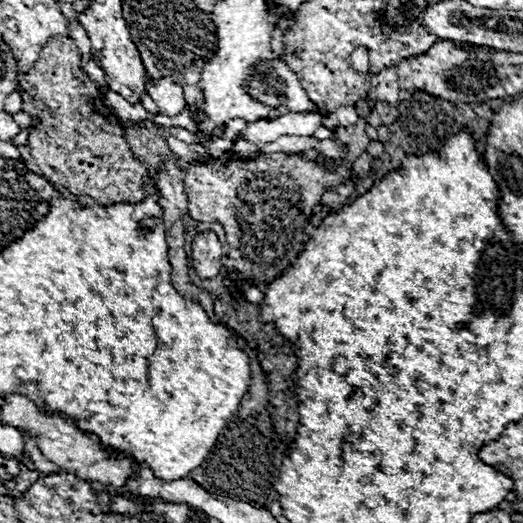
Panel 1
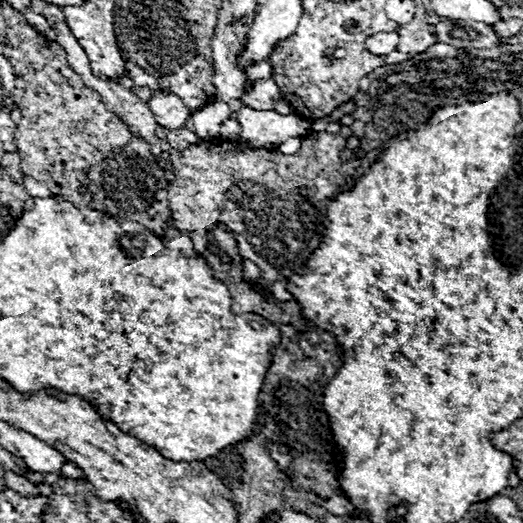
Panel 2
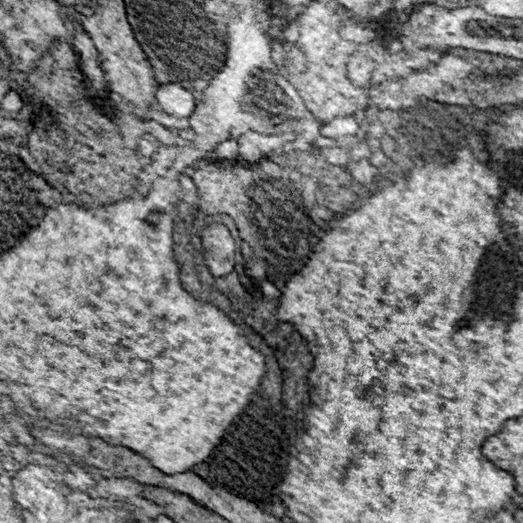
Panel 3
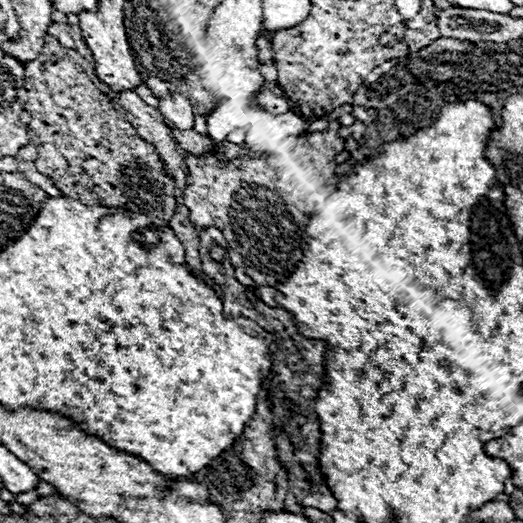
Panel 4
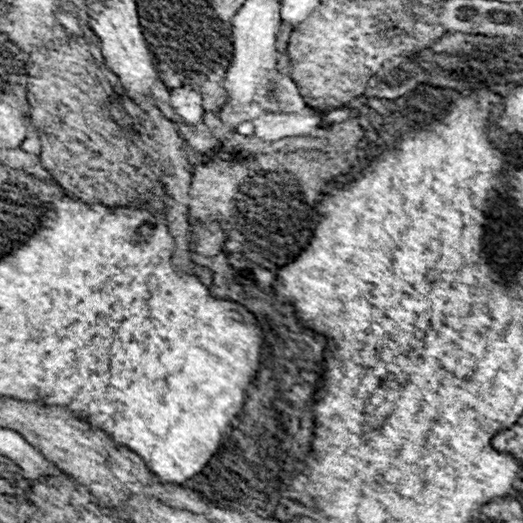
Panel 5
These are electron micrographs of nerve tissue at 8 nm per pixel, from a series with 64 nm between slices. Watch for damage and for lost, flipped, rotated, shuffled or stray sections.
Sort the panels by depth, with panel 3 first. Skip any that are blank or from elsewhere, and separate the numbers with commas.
3, 1, 5, 4, 2

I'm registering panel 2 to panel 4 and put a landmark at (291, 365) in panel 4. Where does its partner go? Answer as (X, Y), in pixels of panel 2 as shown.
(297, 359)

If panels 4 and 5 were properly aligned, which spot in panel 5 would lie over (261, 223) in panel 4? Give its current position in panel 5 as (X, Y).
(266, 208)

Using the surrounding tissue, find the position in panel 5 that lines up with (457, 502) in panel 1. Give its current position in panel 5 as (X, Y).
(470, 493)

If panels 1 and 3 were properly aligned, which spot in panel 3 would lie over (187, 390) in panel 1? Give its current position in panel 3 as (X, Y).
(195, 389)

